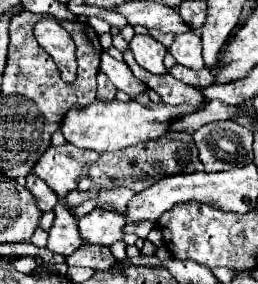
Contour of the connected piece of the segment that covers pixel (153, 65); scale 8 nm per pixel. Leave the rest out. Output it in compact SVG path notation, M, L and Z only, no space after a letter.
M136 34L130 40L130 50L132 50L136 62L142 68L146 68L148 72L152 72L152 74L166 72L164 70L164 64L162 64L164 62L164 56L166 56L166 48L158 40L154 40L152 36L148 36L148 34L146 36Z

